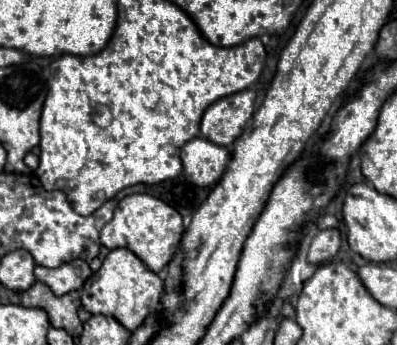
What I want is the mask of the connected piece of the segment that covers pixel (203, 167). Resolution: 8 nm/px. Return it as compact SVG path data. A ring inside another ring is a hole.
M191 139L181 147L183 173L197 187L207 187L219 181L229 161L229 149L207 139Z

